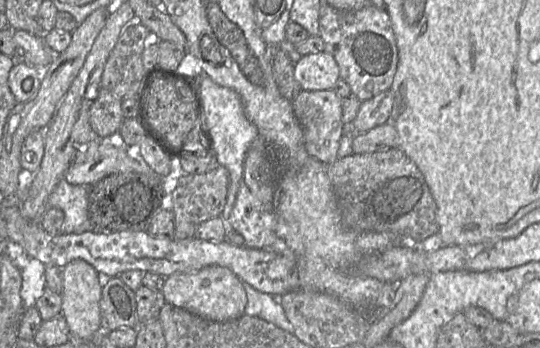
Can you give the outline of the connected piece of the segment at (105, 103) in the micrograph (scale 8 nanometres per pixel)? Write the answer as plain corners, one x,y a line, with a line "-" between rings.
100,89
98,97
90,108
89,116
91,128
100,138
118,133
125,119
121,105
121,100
114,97
106,89

